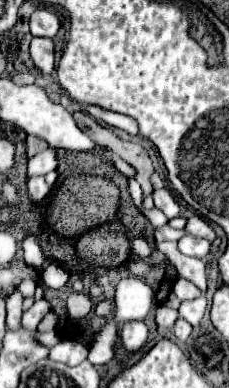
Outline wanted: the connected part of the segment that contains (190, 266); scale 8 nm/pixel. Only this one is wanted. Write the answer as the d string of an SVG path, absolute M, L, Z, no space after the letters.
M160 241L160 243L156 243L156 249L160 253L164 253L168 257L168 261L176 267L178 277L192 281L202 293L206 293L206 267L204 267L204 263L200 259L182 255L176 249L174 241Z

